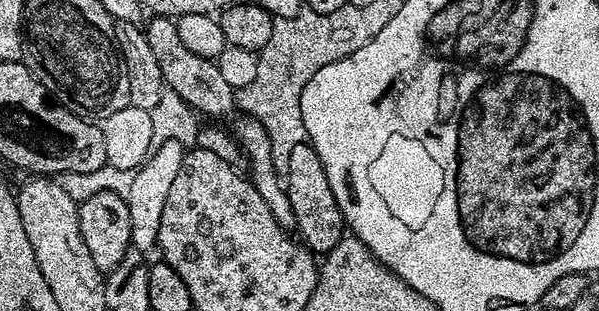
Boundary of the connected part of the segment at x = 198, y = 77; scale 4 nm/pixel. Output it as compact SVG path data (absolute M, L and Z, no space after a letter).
M156 16L151 19L153 22L147 23L148 26L148 50L150 58L157 62L158 68L161 69L165 83L173 90L178 92L181 102L191 106L197 115L204 114L228 114L238 106L237 91L232 89L230 84L226 84L226 79L222 77L222 72L218 72L215 61L211 58L203 58L194 52L190 52L190 48L186 48L186 44L182 44L182 40L178 37L178 28L175 21L168 16Z

